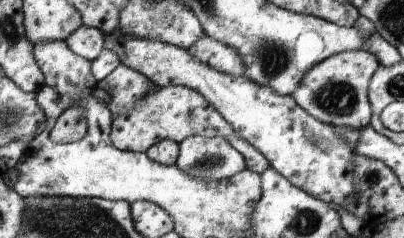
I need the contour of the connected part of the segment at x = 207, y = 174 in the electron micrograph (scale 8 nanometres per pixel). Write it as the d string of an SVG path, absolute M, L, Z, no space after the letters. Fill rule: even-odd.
M193 135L179 143L179 156L174 162L183 174L208 182L227 180L246 168L240 152L227 139Z

